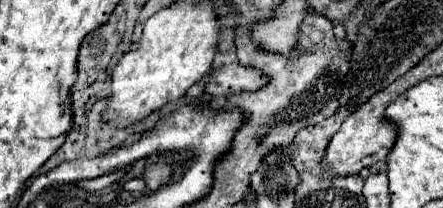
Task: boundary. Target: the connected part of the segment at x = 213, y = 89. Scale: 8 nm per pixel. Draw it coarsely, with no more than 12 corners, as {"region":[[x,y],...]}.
{"region":[[225,65],[205,93],[225,99],[257,91],[269,77],[255,67]]}

